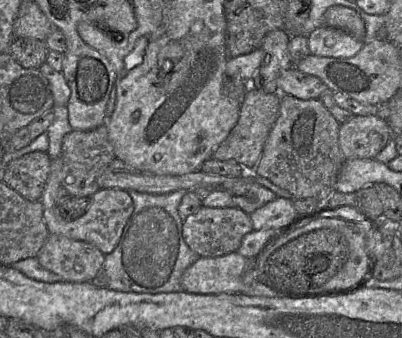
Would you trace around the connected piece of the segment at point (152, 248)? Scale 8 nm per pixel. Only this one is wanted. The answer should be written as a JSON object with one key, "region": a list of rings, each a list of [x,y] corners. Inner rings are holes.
{"region":[[[128,190],[127,191],[130,195],[130,197],[133,200],[133,205],[134,205],[134,210],[133,210],[133,214],[131,215],[129,221],[127,222],[124,231],[121,235],[120,241],[117,245],[117,247],[109,254],[105,255],[105,260],[104,260],[104,264],[103,267],[101,269],[101,271],[99,272],[99,275],[91,282],[100,282],[101,284],[105,285],[105,286],[100,286],[100,287],[107,287],[111,290],[115,290],[115,291],[121,291],[121,292],[135,292],[135,293],[149,293],[149,294],[157,294],[157,293],[170,293],[170,292],[182,292],[183,288],[182,288],[182,284],[181,284],[181,279],[182,279],[182,275],[185,272],[185,270],[190,267],[193,263],[195,263],[201,256],[198,255],[196,252],[194,252],[184,241],[183,239],[183,234],[182,234],[182,227],[183,227],[183,220],[180,218],[179,214],[178,214],[178,207],[179,204],[183,198],[183,196],[188,192],[186,190],[177,190],[168,194],[149,194],[149,193],[142,193],[142,192],[138,192],[138,191],[134,191],[134,190]]]}

